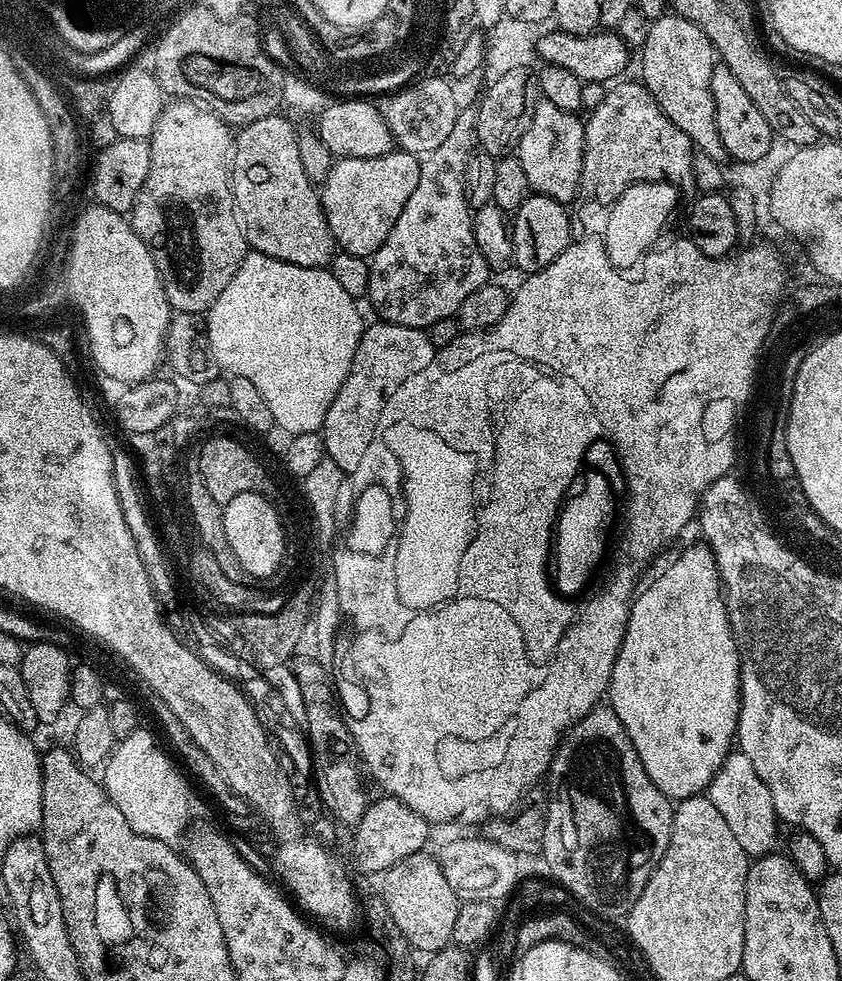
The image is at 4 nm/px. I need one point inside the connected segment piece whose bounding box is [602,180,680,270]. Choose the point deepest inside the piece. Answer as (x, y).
(637, 223)

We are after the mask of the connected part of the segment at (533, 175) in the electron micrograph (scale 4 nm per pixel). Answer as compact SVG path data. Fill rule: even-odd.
M541 99L514 155L522 162L526 182L533 193L554 198L565 206L571 205L582 192L580 175L584 157L584 120L575 112L558 110L554 102Z

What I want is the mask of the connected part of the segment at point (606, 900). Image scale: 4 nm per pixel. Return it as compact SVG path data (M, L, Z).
M611 706L590 709L567 729L548 767L547 780L542 859L552 871L551 879L594 915L603 916L609 922L615 921L615 916L627 917L670 842L673 801L650 782L642 758L638 758L634 750L634 742L630 742L630 734L626 734Z

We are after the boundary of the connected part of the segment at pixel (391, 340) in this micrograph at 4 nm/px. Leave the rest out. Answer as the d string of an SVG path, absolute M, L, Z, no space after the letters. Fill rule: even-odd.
M387 322L369 323L358 342L358 350L354 350L354 362L350 366L350 374L346 374L346 382L342 382L342 390L330 402L330 410L326 410L326 418L322 435L326 456L334 460L345 474L355 474L358 465L365 456L365 447L378 426L378 413L381 403L388 399L418 370L430 366L437 349L433 348L427 331L422 328L398 326Z

